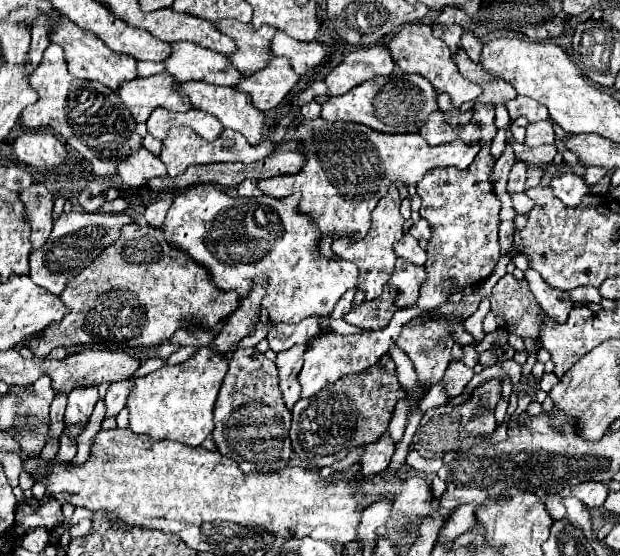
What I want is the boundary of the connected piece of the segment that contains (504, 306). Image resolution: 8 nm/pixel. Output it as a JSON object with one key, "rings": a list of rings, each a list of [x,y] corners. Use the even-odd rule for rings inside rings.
{"rings":[[[513,275],[501,277],[491,291],[491,311],[497,317],[497,325],[507,333],[533,341],[539,339],[543,311],[525,279],[519,281]]]}

